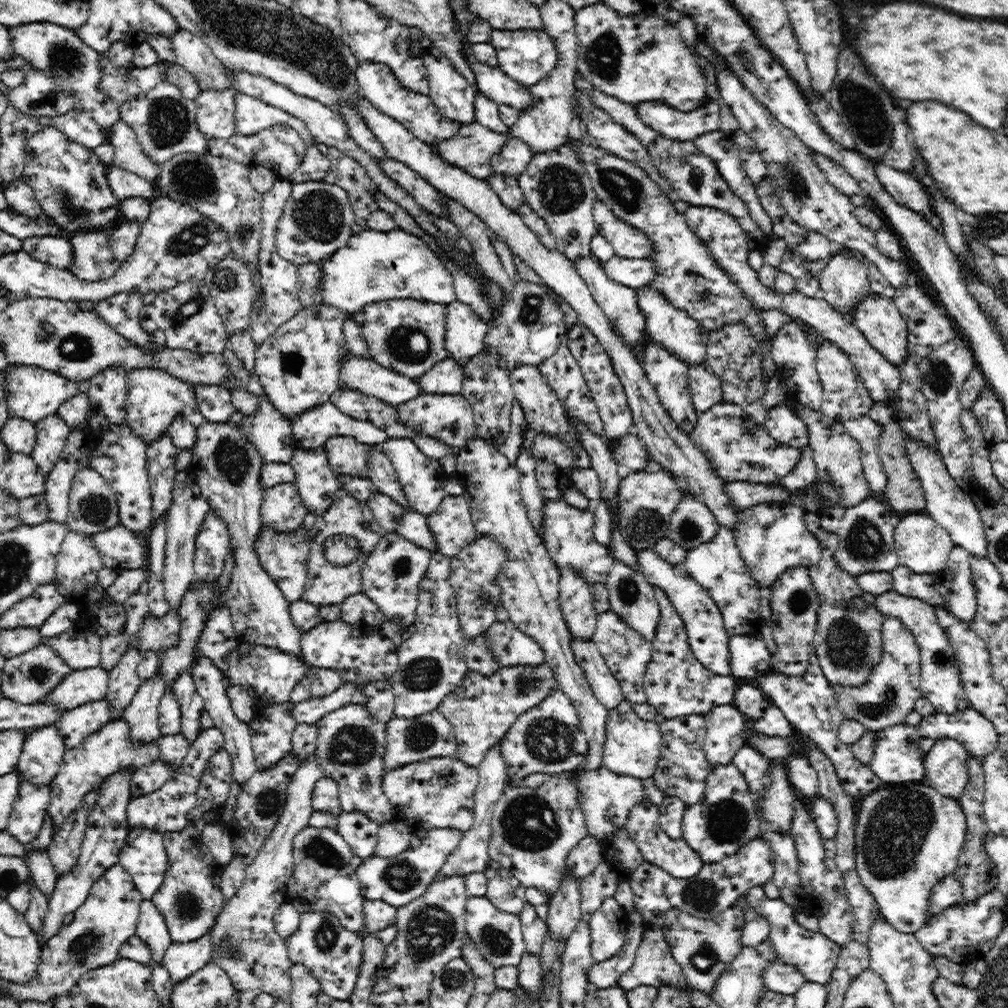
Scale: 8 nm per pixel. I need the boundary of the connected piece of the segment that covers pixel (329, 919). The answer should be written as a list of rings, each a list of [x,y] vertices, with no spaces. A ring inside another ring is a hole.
[[[326,911],[304,912],[301,914],[298,930],[285,938],[289,959],[308,968],[321,984],[321,991],[337,1001],[347,1001],[354,990],[363,958],[363,936],[344,928],[338,917]]]

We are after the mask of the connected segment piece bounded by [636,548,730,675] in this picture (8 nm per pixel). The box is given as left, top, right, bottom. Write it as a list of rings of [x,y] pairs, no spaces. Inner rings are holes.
[[[653,548],[637,549],[636,563],[638,570],[646,577],[653,587],[666,593],[670,603],[684,621],[689,648],[694,657],[712,673],[730,675],[729,637],[726,633],[722,615],[718,605],[712,600],[705,588],[702,588],[685,570],[682,565],[666,562]]]

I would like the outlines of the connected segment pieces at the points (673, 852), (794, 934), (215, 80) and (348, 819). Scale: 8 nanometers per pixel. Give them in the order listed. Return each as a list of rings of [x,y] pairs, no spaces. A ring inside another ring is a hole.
[[[640,803],[631,810],[626,820],[625,828],[630,833],[632,841],[636,843],[636,847],[640,849],[643,860],[664,869],[674,877],[691,877],[698,874],[703,865],[700,855],[688,847],[684,839],[672,840],[664,832],[658,820],[658,810],[659,808],[652,803]]]
[[[752,887],[746,895],[752,909],[756,909],[756,913],[768,921],[768,939],[776,951],[778,960],[798,968],[807,982],[829,984],[833,969],[837,968],[839,957],[842,956],[842,948],[819,931],[812,932],[797,924],[794,919],[795,909],[784,903],[780,897],[768,898],[764,895],[762,887]]]
[[[179,25],[169,39],[177,63],[199,80],[201,90],[230,89],[230,79],[224,71],[225,64],[213,55],[200,35]]]
[[[341,811],[337,815],[337,831],[348,843],[352,855],[366,858],[375,854],[379,825],[362,813]]]

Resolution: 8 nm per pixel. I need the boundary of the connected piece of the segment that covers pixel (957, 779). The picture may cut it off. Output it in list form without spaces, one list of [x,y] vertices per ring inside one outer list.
[[[936,741],[924,754],[926,774],[920,783],[936,789],[942,796],[957,800],[969,780],[969,758],[966,747],[958,741]]]

